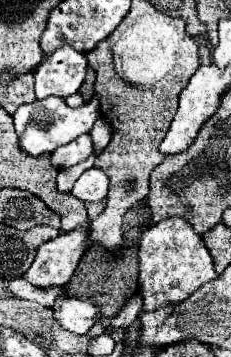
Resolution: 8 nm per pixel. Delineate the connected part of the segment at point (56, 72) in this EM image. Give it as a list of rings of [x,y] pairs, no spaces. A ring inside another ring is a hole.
[[[64,45],[48,55],[34,71],[36,97],[46,99],[50,95],[68,97],[76,93],[86,77],[88,61],[84,53]]]

